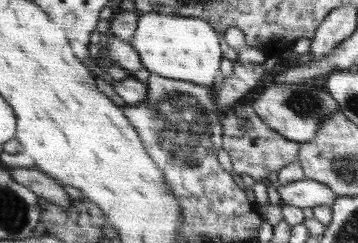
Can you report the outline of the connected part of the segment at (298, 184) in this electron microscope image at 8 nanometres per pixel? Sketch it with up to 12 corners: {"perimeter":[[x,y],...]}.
{"perimeter":[[304,177],[279,186],[281,204],[333,206],[329,185]]}

